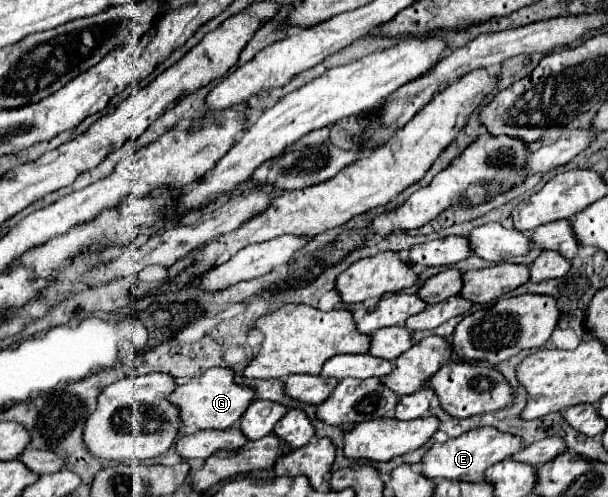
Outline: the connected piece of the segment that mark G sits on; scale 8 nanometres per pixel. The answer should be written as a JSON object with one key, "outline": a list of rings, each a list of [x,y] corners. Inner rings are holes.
{"outline":[[[213,367],[205,373],[201,373],[199,377],[189,379],[185,385],[179,385],[169,401],[175,403],[175,407],[179,409],[179,419],[183,423],[183,427],[197,427],[197,429],[229,429],[233,427],[243,411],[249,407],[249,403],[253,401],[253,389],[247,387],[239,387],[233,383],[233,369],[229,367]]]}

